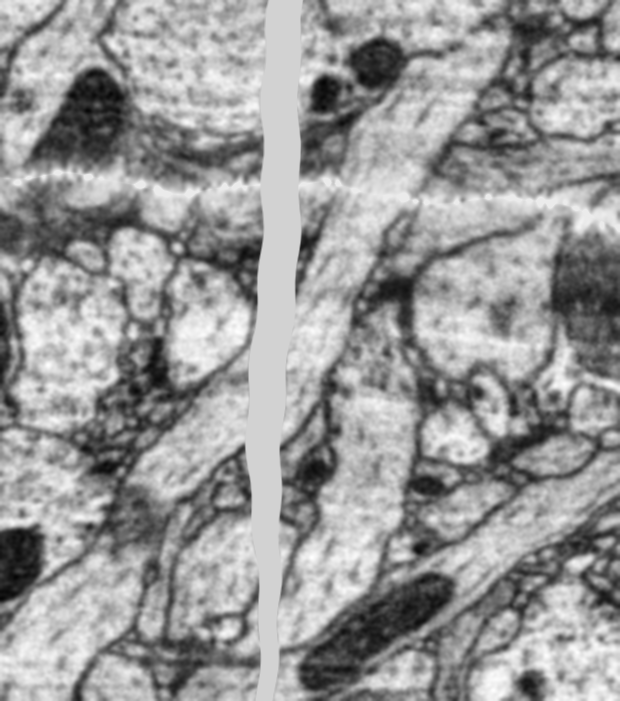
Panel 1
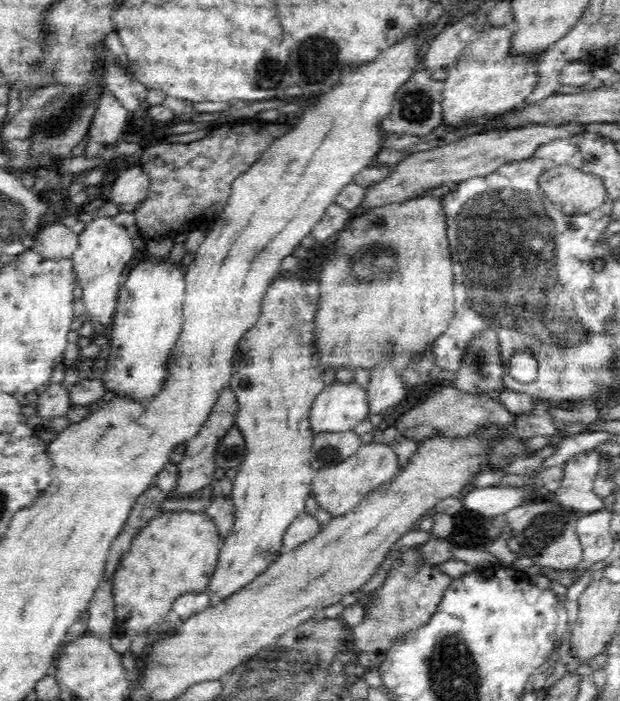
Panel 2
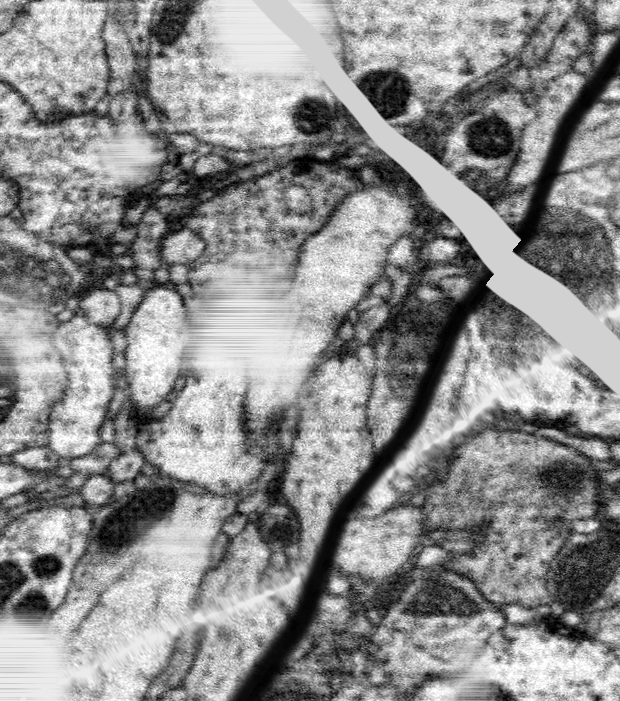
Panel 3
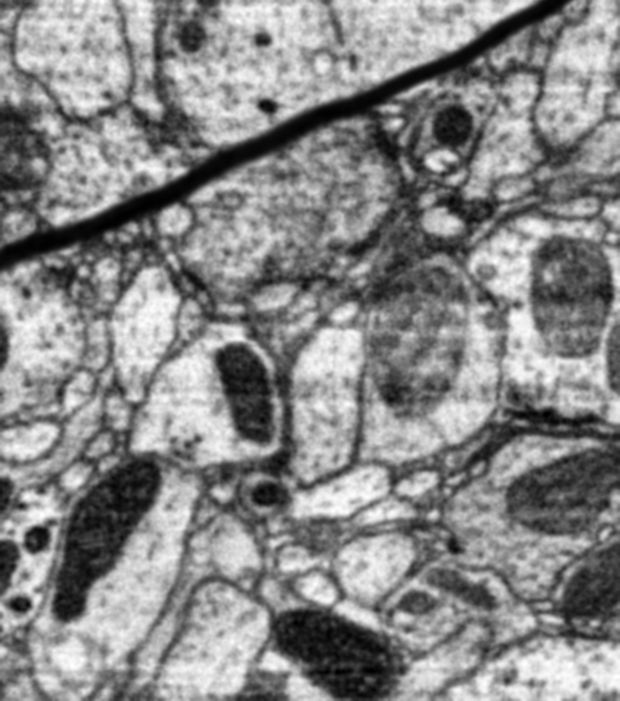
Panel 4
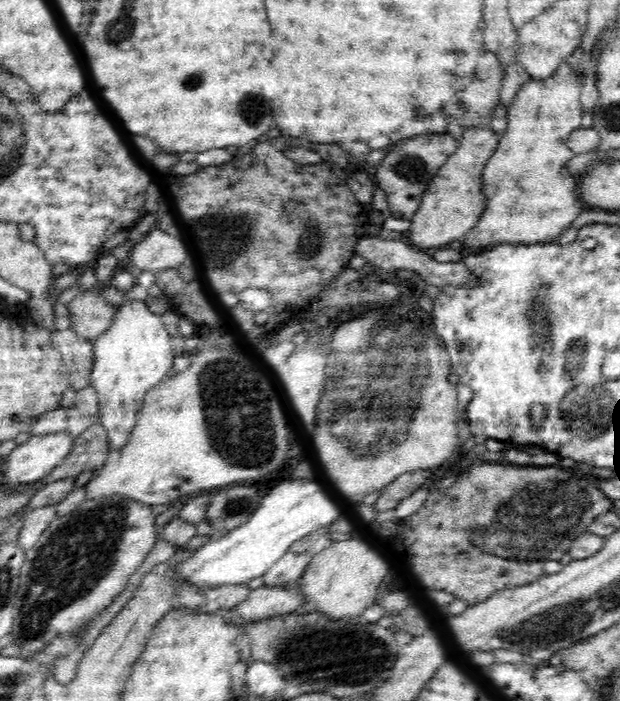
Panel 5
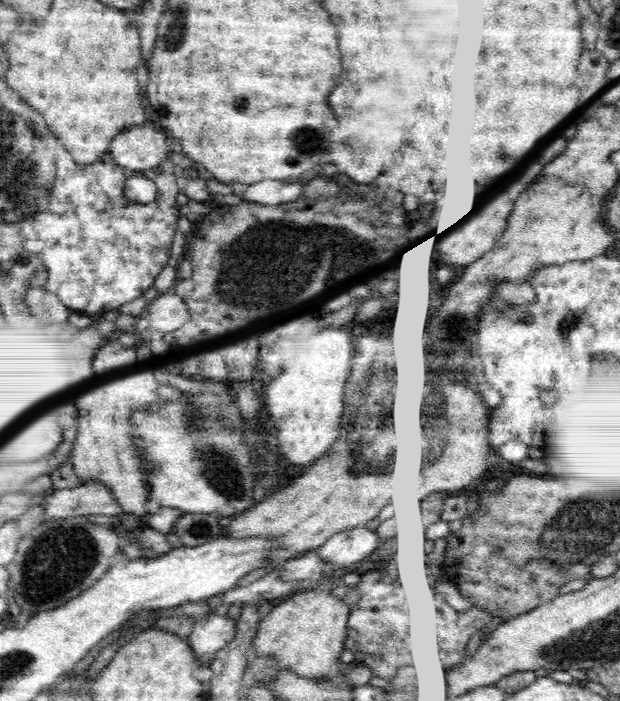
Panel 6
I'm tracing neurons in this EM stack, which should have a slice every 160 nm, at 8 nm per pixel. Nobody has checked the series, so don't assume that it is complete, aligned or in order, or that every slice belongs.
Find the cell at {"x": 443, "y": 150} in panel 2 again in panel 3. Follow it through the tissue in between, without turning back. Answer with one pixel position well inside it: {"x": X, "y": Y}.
{"x": 597, "y": 131}

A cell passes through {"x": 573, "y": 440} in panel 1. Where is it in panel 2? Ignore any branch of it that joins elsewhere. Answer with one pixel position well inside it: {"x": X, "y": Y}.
{"x": 452, "y": 412}

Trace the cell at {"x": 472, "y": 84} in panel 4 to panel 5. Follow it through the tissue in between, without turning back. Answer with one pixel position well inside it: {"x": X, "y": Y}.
{"x": 404, "y": 176}

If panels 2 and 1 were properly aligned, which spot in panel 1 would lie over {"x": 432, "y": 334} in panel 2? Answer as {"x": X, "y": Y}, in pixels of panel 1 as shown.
{"x": 538, "y": 394}

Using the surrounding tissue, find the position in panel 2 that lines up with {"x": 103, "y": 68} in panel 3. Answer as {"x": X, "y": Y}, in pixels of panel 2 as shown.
{"x": 71, "y": 21}

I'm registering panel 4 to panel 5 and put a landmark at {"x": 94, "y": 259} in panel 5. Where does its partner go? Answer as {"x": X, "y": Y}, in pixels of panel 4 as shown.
{"x": 119, "y": 235}

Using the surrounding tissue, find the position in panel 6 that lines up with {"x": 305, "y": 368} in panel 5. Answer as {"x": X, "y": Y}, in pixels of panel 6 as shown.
{"x": 317, "y": 365}

